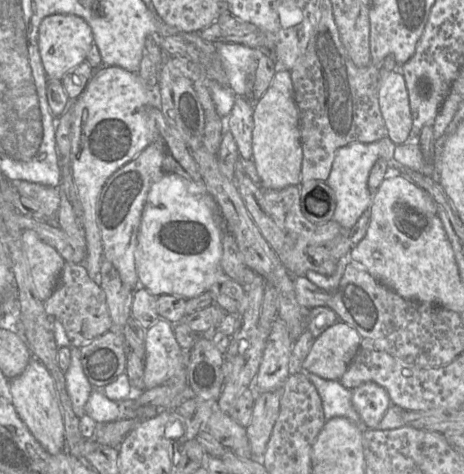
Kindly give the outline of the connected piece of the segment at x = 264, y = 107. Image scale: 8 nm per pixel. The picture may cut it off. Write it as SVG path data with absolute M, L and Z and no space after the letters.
M278 68L264 95L255 102L253 161L263 189L300 185L303 152L300 141L299 111L294 99L290 70Z

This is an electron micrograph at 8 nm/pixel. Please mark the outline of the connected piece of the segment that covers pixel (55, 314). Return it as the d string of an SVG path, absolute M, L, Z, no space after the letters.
M65 262L58 284L52 295L43 302L43 306L47 315L60 321L73 347L89 344L113 327L105 293L90 278L84 264Z

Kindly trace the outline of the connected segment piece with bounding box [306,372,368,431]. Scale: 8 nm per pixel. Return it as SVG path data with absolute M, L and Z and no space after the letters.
M306 372L306 376L320 395L326 421L334 417L344 417L361 431L368 429L353 407L352 390L345 388L338 380L323 379L310 372Z

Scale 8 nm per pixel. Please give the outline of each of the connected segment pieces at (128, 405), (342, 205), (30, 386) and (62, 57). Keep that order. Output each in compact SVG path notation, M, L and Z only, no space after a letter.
M93 389L85 405L86 415L98 424L130 418L150 419L154 418L160 409L153 405L140 406L133 398L113 401L97 389Z
M387 135L370 143L352 142L336 150L326 182L334 191L336 199L336 208L332 219L338 222L344 231L351 229L360 216L369 209L373 196L368 188L370 171L379 158L393 162L395 147L396 144Z
M31 357L26 369L9 382L12 395L11 403L16 409L20 419L28 430L50 454L56 455L67 452L64 421L58 401L58 395L52 376L45 366L34 357Z
M53 14L45 17L39 26L38 45L46 75L62 80L64 75L86 61L86 56L94 44L90 25L82 17L71 14Z

